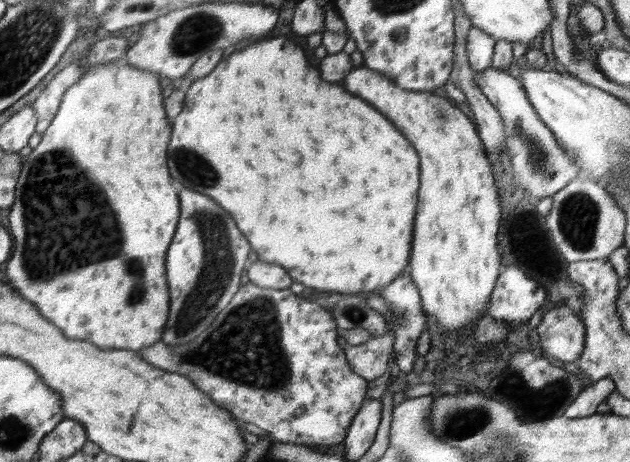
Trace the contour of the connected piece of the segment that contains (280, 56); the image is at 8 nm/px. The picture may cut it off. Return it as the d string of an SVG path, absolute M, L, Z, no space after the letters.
M282 36L252 44L246 50L232 54L228 60L220 62L206 78L193 82L186 94L184 110L181 110L171 122L172 136L166 152L170 176L178 180L184 189L190 188L202 192L212 200L216 200L224 210L228 210L234 222L240 226L246 240L250 242L252 250L256 252L258 261L280 264L293 282L304 284L308 290L320 288L320 292L326 292L324 295L333 292L356 295L371 292L376 288L382 289L407 268L411 253L414 214L418 202L418 154L412 148L412 144L380 112L376 112L364 100L348 94L340 86L322 82L316 68L308 64L302 48Z

